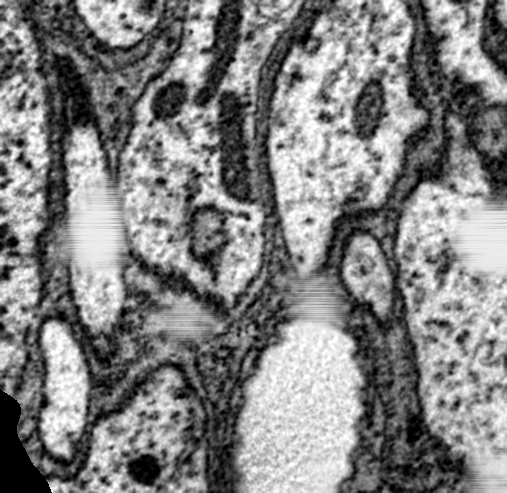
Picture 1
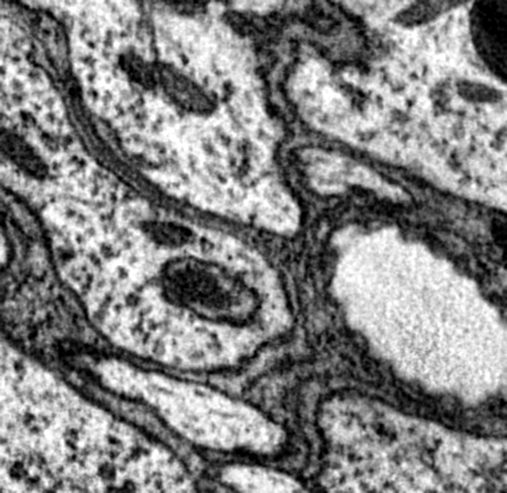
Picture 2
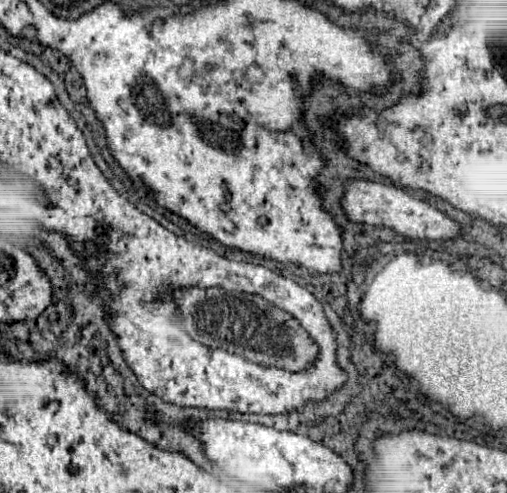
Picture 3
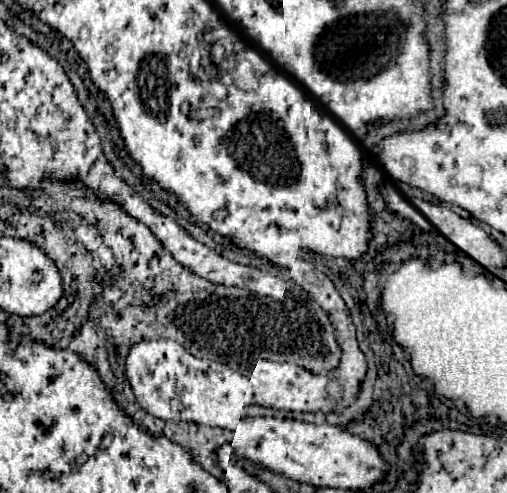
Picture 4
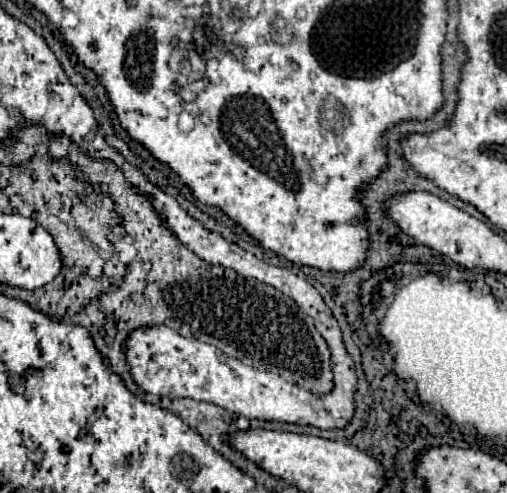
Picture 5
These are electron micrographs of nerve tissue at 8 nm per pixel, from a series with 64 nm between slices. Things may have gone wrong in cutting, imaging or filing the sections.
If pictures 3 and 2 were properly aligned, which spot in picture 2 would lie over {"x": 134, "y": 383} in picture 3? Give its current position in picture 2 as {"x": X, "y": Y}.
{"x": 100, "y": 344}

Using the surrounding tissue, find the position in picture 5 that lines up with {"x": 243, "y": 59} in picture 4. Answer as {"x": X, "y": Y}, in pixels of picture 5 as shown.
{"x": 225, "y": 47}

